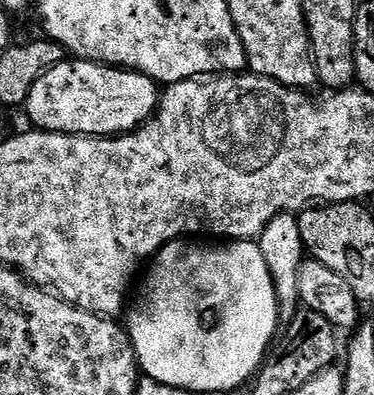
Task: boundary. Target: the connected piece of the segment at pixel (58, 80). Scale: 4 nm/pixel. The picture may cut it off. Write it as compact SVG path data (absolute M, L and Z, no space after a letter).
M70 57L63 59L38 79L29 91L24 110L37 130L112 137L143 126L159 105L159 84L147 75Z

